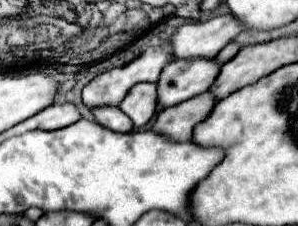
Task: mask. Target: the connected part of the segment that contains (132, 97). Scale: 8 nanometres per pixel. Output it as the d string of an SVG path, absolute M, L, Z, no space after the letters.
M151 82L135 84L127 92L127 96L119 104L119 108L131 118L135 128L145 126L157 110L157 86Z

